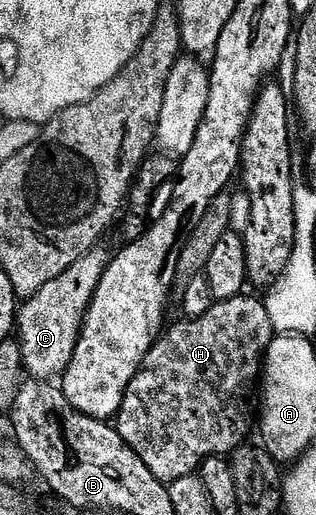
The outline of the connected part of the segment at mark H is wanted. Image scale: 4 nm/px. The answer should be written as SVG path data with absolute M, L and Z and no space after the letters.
M240 296L230 298L224 302L215 302L204 312L200 318L195 318L191 323L179 322L171 331L168 329L155 342L147 358L143 362L142 369L139 369L134 380L129 384L127 394L124 396L123 406L117 415L117 429L119 435L125 440L125 444L133 451L138 458L153 472L153 476L163 479L164 483L170 484L176 478L185 478L194 475L198 471L204 458L230 455L231 451L238 446L244 445L248 441L247 433L251 430L251 390L250 386L256 385L257 379L261 374L261 363L263 355L273 337L273 327L267 315L266 305L255 298Z

